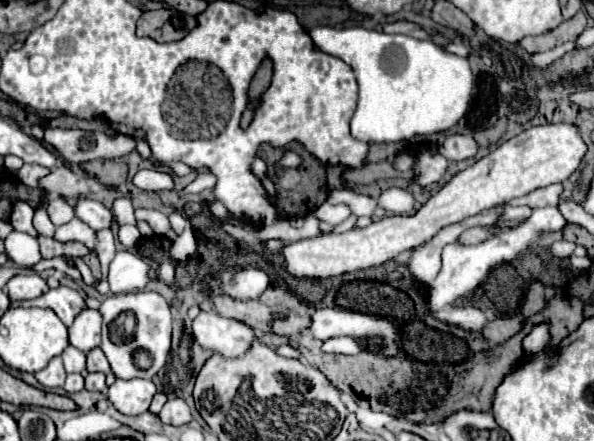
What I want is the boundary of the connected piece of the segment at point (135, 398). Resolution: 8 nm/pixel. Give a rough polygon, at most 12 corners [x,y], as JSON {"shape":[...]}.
{"shape":[[116,379],[108,401],[124,415],[148,411],[156,387],[148,379]]}

